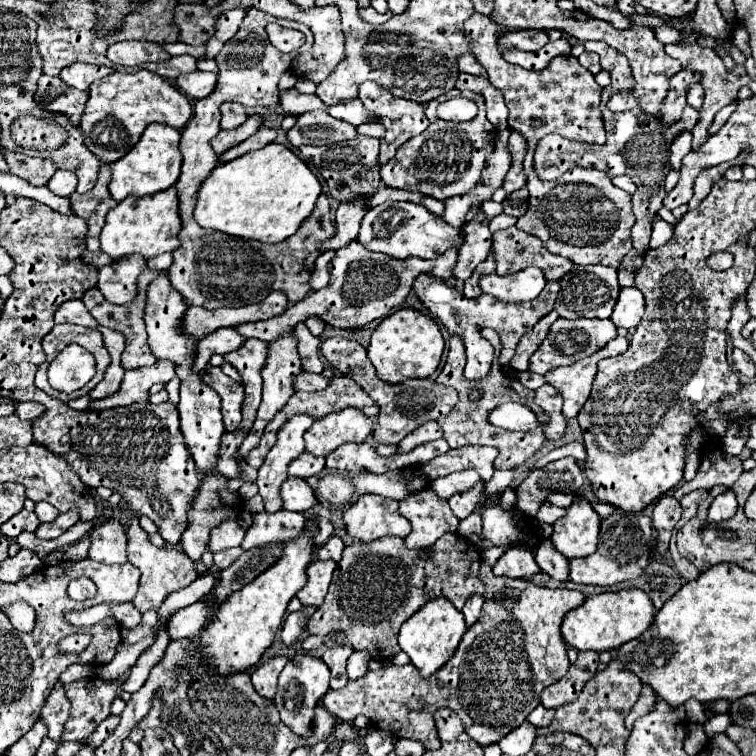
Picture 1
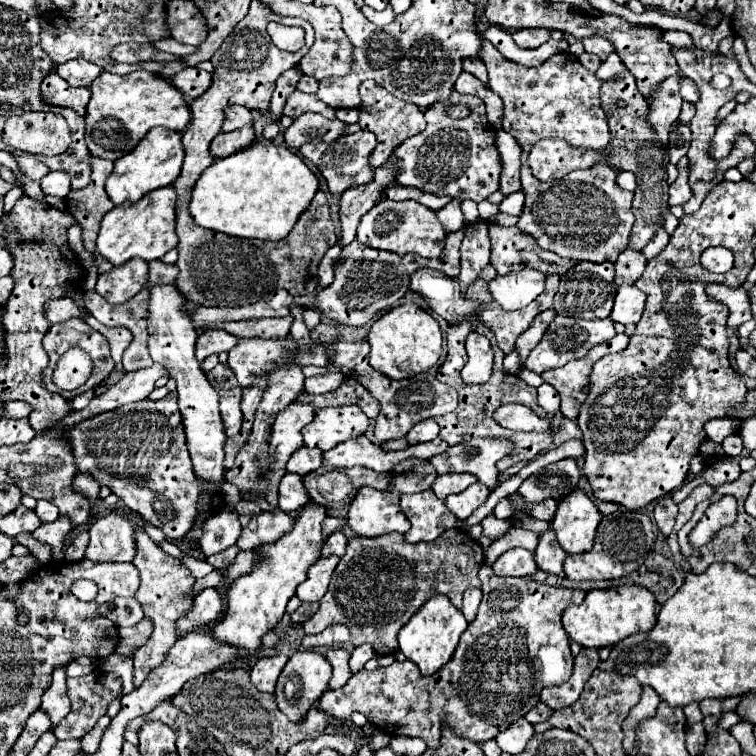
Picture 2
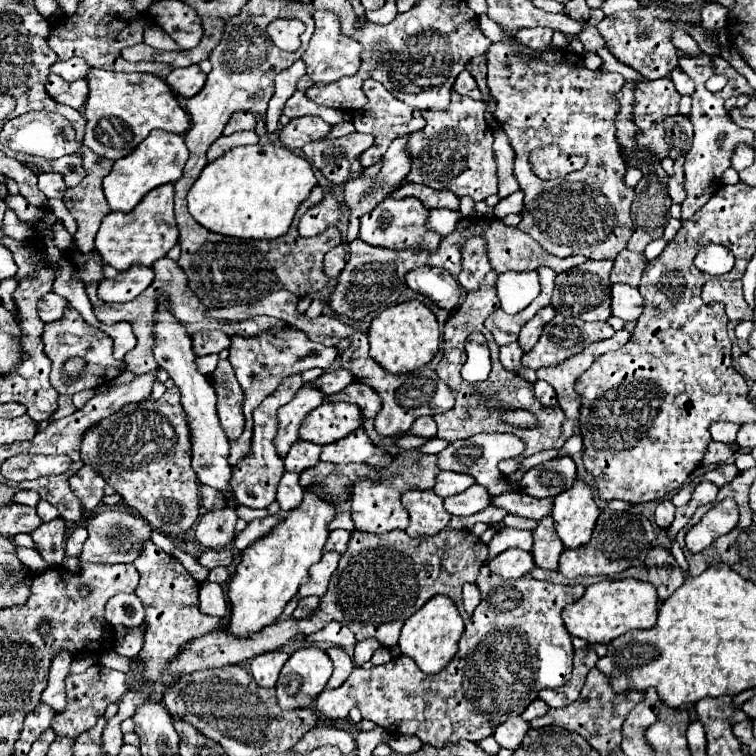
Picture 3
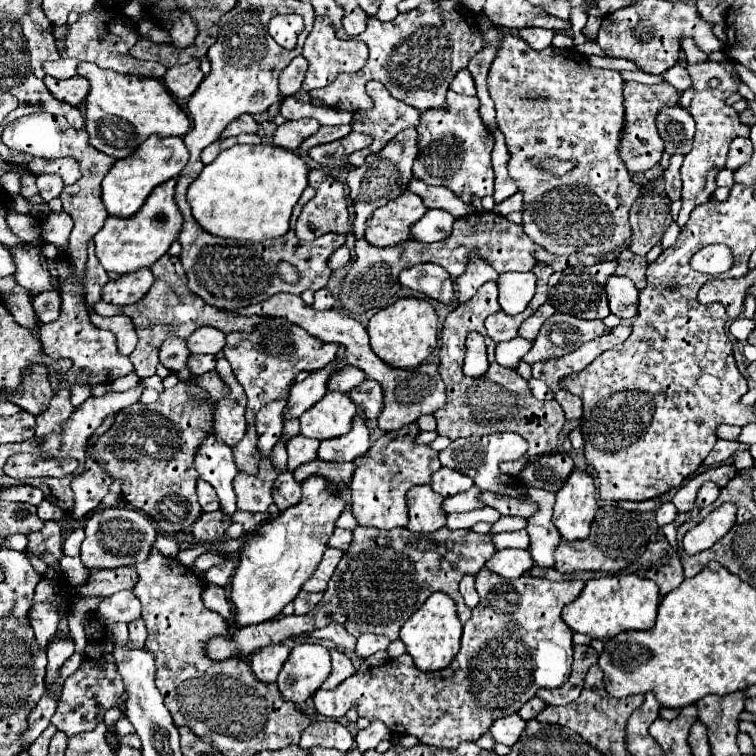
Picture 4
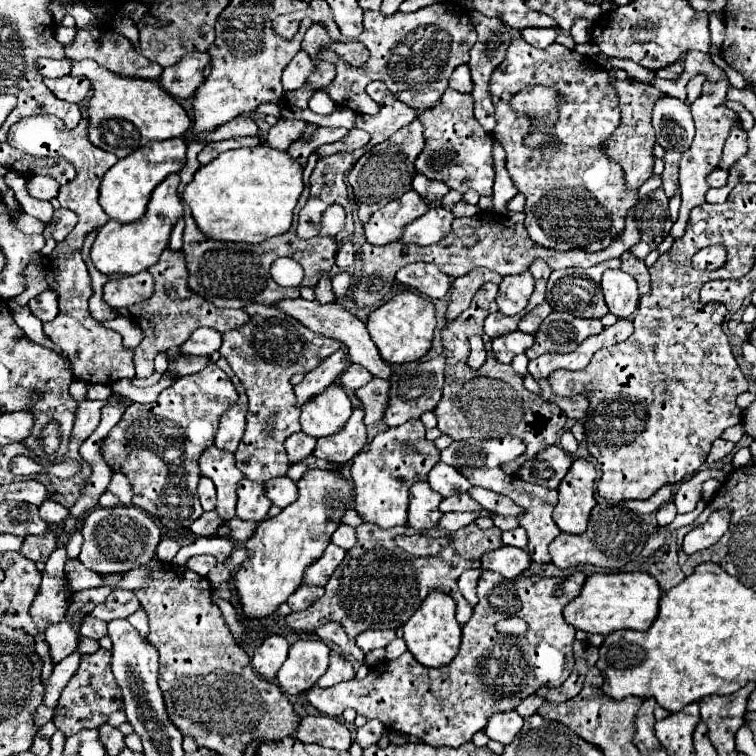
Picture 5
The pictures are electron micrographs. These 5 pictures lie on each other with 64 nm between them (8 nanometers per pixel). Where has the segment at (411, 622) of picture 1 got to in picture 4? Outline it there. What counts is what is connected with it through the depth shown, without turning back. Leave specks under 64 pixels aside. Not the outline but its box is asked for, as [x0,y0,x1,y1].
[400,594,462,672]

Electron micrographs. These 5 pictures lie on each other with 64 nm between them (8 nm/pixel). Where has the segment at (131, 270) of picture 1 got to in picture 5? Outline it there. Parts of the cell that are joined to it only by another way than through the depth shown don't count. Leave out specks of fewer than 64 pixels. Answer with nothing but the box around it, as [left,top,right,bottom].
[104,270,154,308]

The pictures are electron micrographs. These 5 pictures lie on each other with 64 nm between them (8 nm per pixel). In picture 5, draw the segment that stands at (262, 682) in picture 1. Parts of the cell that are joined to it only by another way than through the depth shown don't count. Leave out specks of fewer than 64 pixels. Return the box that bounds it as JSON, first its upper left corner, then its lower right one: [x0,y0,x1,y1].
[252,634,288,678]

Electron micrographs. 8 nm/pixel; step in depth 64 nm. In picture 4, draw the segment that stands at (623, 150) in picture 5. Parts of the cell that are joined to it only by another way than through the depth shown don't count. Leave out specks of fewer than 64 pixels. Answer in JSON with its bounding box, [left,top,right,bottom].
[620,82,678,174]

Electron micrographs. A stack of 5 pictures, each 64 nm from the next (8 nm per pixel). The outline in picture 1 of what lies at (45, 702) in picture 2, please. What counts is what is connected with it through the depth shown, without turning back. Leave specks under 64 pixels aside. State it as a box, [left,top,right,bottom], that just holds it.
[40,682,70,744]

